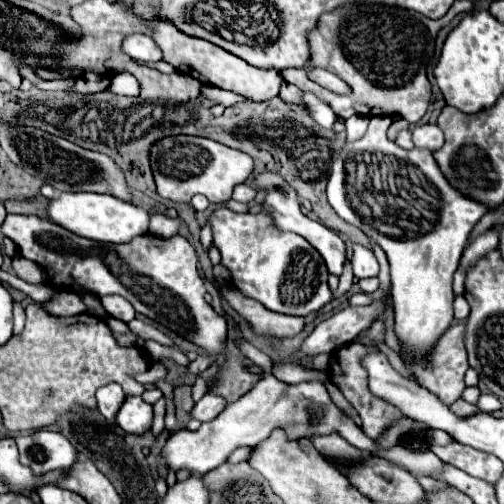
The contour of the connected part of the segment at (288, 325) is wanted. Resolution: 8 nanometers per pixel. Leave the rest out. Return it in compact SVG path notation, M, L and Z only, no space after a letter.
M222 287L222 297L228 305L252 327L256 335L270 335L270 337L294 337L303 330L304 317L280 315L268 311L258 301L244 297L234 287Z

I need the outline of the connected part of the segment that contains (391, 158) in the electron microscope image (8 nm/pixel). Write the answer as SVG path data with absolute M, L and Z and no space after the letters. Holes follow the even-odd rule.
M372 117L368 131L362 139L354 143L344 143L340 153L336 155L336 161L332 165L332 175L328 181L328 201L334 207L334 211L348 221L350 225L356 225L366 237L370 237L372 243L380 245L390 261L390 273L392 273L392 301L394 301L394 329L398 339L402 341L404 349L414 357L412 365L422 361L422 357L430 351L430 347L438 341L438 337L452 325L454 313L454 293L452 293L452 275L456 273L460 265L460 257L464 247L468 245L468 237L474 229L474 225L484 217L484 213L490 211L490 207L480 205L478 201L472 201L470 197L464 197L462 193L456 193L452 185L448 185L448 179L444 173L440 173L440 167L436 165L436 159L432 157L432 151L424 149L412 149L406 151L398 147L394 141L386 137L390 117ZM354 155L374 155L378 159L378 169L386 171L386 181L382 181L382 191L386 195L384 207L370 207L368 203L362 203L362 195L356 207L352 207L352 199L346 191L346 169L344 163L348 157Z

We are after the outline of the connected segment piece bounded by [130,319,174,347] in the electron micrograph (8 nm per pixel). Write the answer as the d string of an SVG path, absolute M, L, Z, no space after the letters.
M134 319L134 321L130 323L130 331L132 331L134 335L142 337L144 341L152 339L152 341L164 345L164 347L174 347L174 341L172 341L168 335L164 335L160 329L156 329L156 327L152 327L152 325L140 321L140 319Z

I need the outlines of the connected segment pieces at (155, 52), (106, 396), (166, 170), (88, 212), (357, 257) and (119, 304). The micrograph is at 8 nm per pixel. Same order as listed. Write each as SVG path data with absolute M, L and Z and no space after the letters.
M140 33L128 35L122 41L122 51L128 57L138 59L138 61L160 61L162 59L162 53L160 53L160 47L156 45L156 41L148 35L140 35Z
M110 383L110 385L104 385L98 389L96 393L96 401L98 401L98 411L108 419L112 421L114 415L118 413L122 401L124 401L124 391L118 383Z
M190 135L166 137L164 141L154 143L150 151L150 161L152 161L158 193L164 199L184 201L184 203L190 203L190 199L196 193L202 193L204 197L208 197L210 203L230 201L232 189L244 183L254 171L254 161L250 155L230 149L212 139L190 137Z
M62 193L48 203L48 217L64 229L100 243L128 243L132 237L148 233L150 215L146 209L98 193Z
M353 246L353 256L351 259L354 277L364 279L364 277L376 277L378 275L378 261L374 257L372 251L360 247Z
M106 295L106 297L100 297L100 303L102 307L106 309L108 315L112 315L114 319L120 319L124 323L130 323L134 319L134 307L120 295Z

